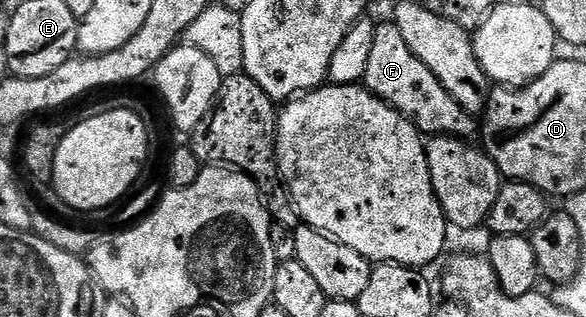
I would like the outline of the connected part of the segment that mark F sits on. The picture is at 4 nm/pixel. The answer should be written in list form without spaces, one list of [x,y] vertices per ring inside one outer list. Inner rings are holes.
[[[392,21],[377,23],[375,46],[371,48],[371,58],[367,61],[363,86],[395,108],[404,119],[415,124],[422,136],[454,135],[456,139],[469,141],[478,134],[478,120],[468,115],[459,101],[455,101],[455,97],[451,97],[451,93],[439,85],[439,77],[435,77],[435,73],[431,73],[431,69],[427,69],[427,65],[423,65],[415,53],[411,53],[403,33],[399,33],[397,24]]]

